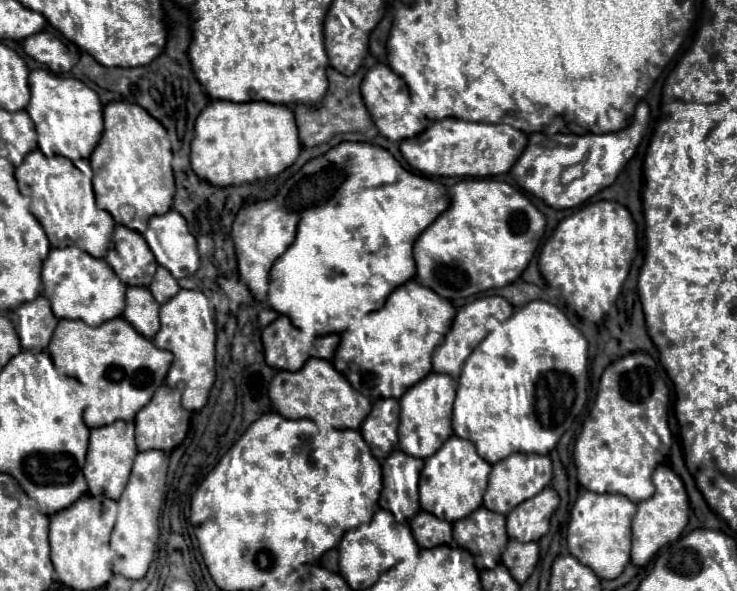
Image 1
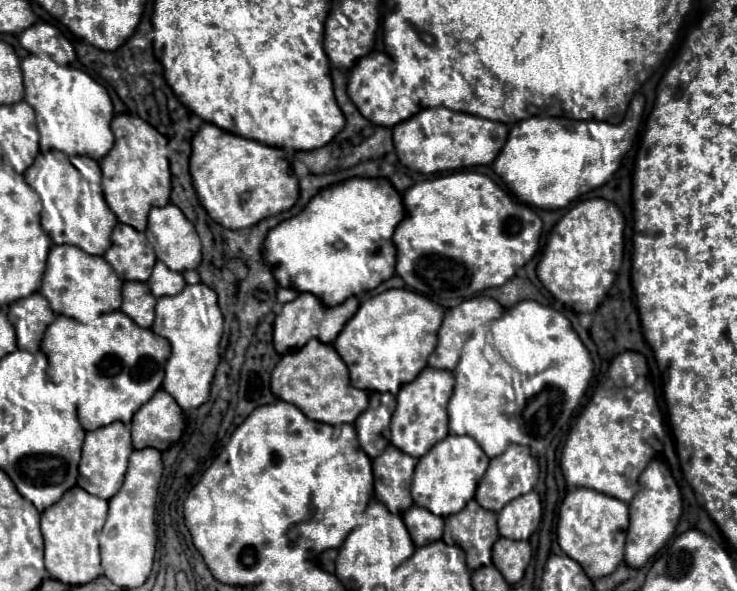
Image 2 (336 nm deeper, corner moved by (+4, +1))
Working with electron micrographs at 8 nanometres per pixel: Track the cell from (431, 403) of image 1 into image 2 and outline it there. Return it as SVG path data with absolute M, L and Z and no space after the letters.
M425 368L413 382L397 394L397 408L391 418L391 444L413 458L421 458L429 448L447 436L447 402L453 392L453 374L447 370Z

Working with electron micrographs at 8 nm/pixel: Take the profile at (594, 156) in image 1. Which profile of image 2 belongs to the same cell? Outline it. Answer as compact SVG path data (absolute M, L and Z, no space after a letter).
M529 118L529 120L517 122L511 128L507 144L503 146L503 150L493 162L493 170L497 176L501 176L507 188L525 204L531 204L543 210L567 208L573 200L603 186L615 174L615 170L621 166L623 156L631 148L629 138L635 138L635 136L637 134L625 134L625 122L621 122L617 124L617 146L613 146L613 138L601 138L601 134L589 134L589 122L585 120Z

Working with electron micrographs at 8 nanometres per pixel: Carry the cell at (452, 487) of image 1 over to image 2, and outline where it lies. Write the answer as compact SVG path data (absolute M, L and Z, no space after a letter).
M447 436L419 458L413 476L413 502L437 516L451 516L475 496L477 484L489 466L489 458L469 436Z

